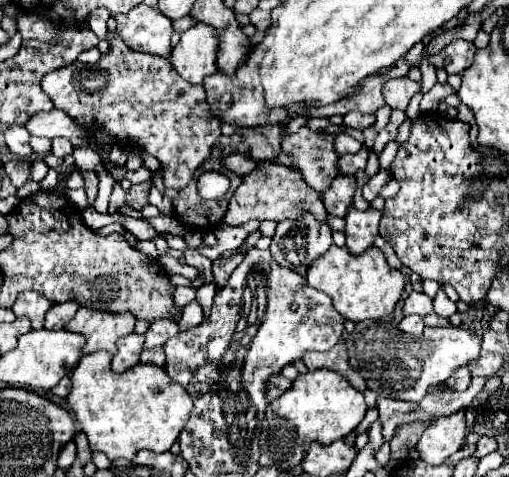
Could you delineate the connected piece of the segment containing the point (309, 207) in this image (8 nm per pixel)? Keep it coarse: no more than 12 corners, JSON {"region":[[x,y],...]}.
{"region":[[271,161],[243,177],[227,225],[251,219],[327,221],[299,169]]}

